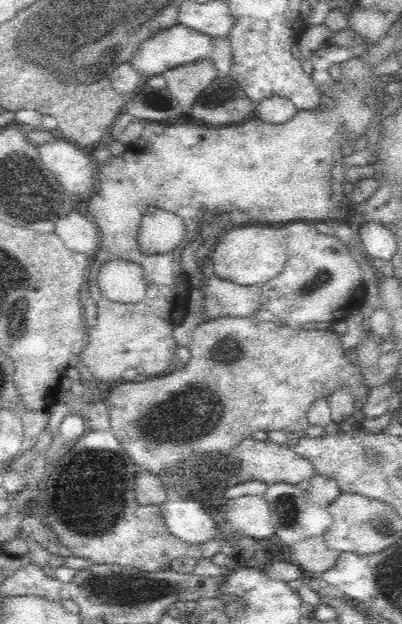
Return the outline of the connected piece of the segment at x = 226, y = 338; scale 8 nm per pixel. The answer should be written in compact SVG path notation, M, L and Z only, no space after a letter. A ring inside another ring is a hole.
M220 315L199 323L187 347L192 357L186 365L178 364L164 375L123 380L120 386L117 383L108 386L109 390L102 396L108 406L109 429L130 454L137 471L160 474L160 470L198 452L226 454L256 431L283 431L302 436L306 413L315 401L327 399L338 390L350 389L356 411L360 412L371 390L361 369L348 357L340 335L326 326L314 330L305 330L302 326L292 329L288 324L266 322L252 315L236 318Z

